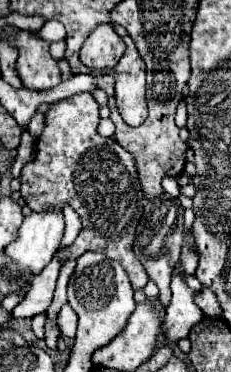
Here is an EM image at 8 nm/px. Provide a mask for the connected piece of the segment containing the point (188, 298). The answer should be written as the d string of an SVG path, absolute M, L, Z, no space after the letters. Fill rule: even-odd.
M174 267L172 273L172 301L164 315L164 335L170 343L188 337L190 329L204 317L202 309L194 301L194 291L186 283L188 273Z

